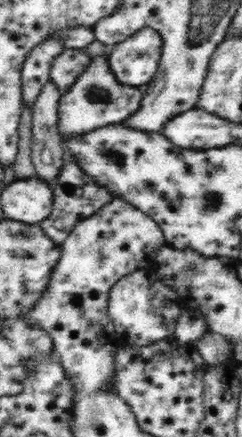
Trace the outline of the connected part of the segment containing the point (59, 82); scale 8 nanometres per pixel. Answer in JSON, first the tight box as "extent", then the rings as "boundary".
{"extent":[50,49,91,90],"boundary":[[[65,49],[58,57],[54,58],[50,68],[50,80],[60,89],[65,90],[75,82],[77,76],[85,70],[91,62],[91,57],[81,49]]]}

